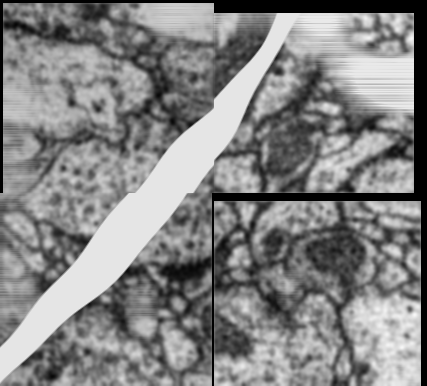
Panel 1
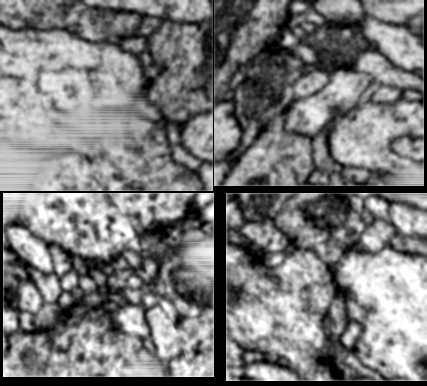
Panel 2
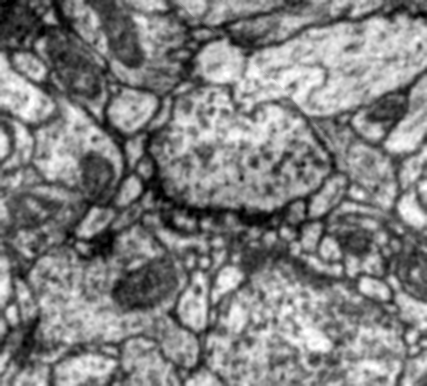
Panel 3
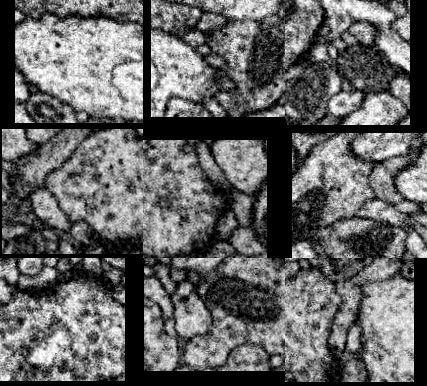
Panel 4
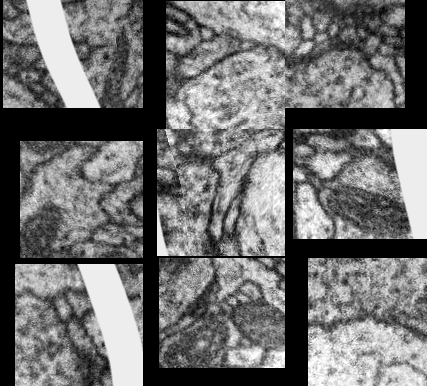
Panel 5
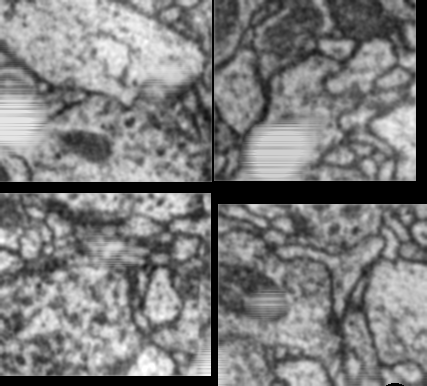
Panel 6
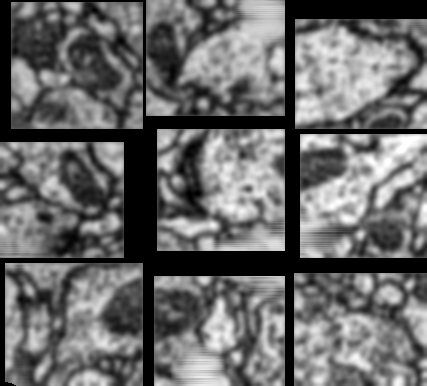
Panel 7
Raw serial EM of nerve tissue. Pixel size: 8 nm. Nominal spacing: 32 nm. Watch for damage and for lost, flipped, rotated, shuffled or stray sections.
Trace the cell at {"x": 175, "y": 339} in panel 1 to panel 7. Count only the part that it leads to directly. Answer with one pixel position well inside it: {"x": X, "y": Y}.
{"x": 217, "y": 334}

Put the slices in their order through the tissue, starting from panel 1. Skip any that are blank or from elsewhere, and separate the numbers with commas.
1, 2, 3, 4, 5, 6, 7

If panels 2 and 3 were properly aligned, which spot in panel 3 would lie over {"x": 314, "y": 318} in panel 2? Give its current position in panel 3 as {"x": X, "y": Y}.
{"x": 47, "y": 306}

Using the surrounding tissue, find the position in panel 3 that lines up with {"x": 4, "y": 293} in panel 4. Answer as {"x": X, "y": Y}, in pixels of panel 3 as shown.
{"x": 357, "y": 285}

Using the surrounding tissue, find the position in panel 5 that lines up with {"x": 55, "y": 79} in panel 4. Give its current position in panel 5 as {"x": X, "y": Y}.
{"x": 317, "y": 385}

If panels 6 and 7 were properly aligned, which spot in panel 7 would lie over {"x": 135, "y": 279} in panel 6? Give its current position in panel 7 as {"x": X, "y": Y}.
{"x": 251, "y": 310}

